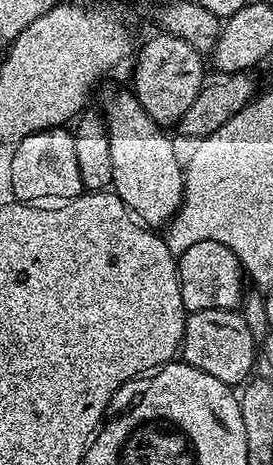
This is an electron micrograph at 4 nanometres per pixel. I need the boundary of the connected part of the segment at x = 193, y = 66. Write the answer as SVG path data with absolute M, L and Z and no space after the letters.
M156 34L137 52L137 65L133 68L131 91L143 110L155 123L176 126L179 118L187 114L191 102L207 83L202 53L196 52L183 38Z

